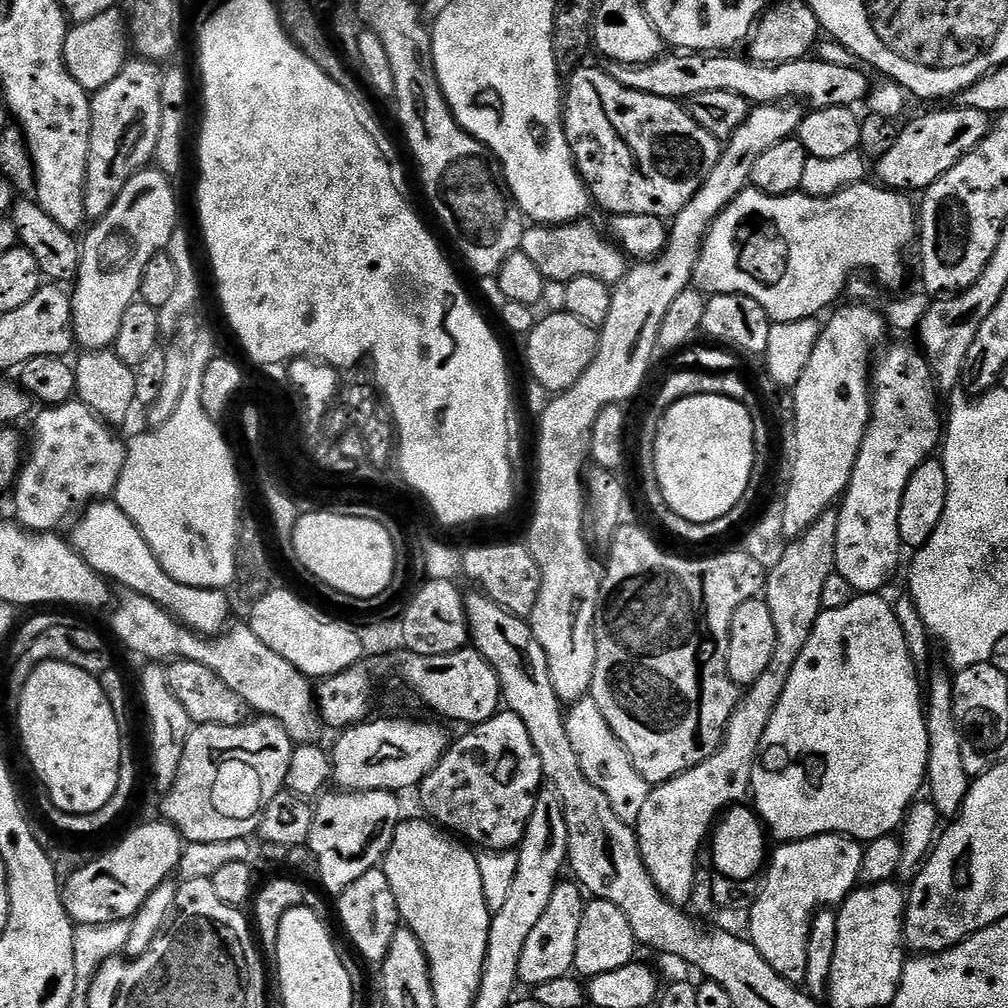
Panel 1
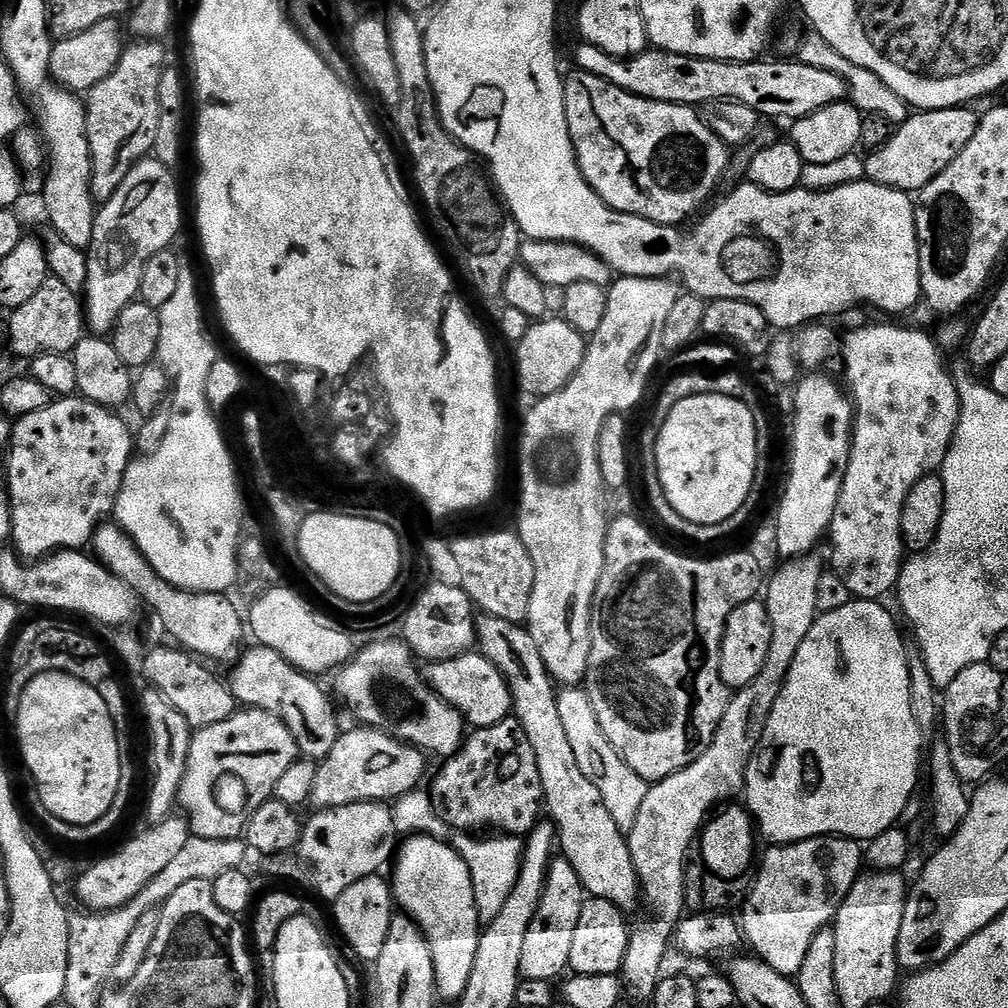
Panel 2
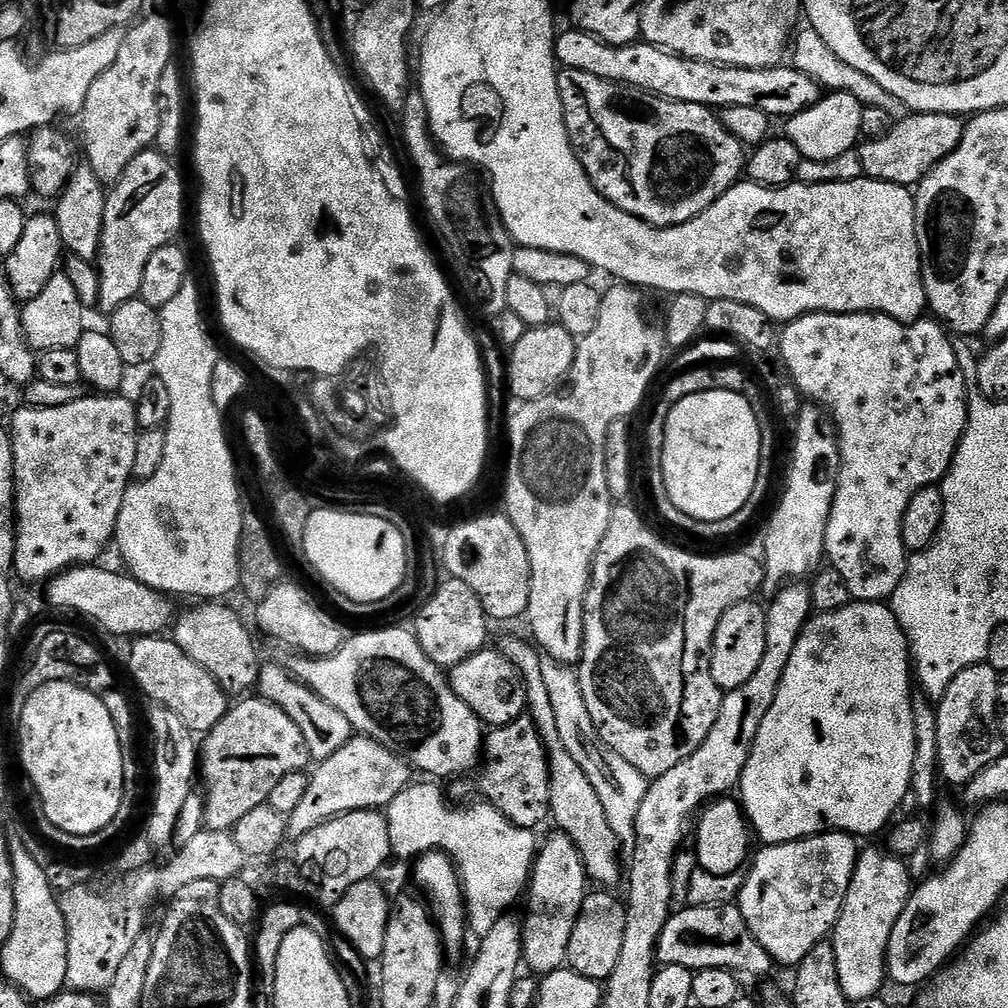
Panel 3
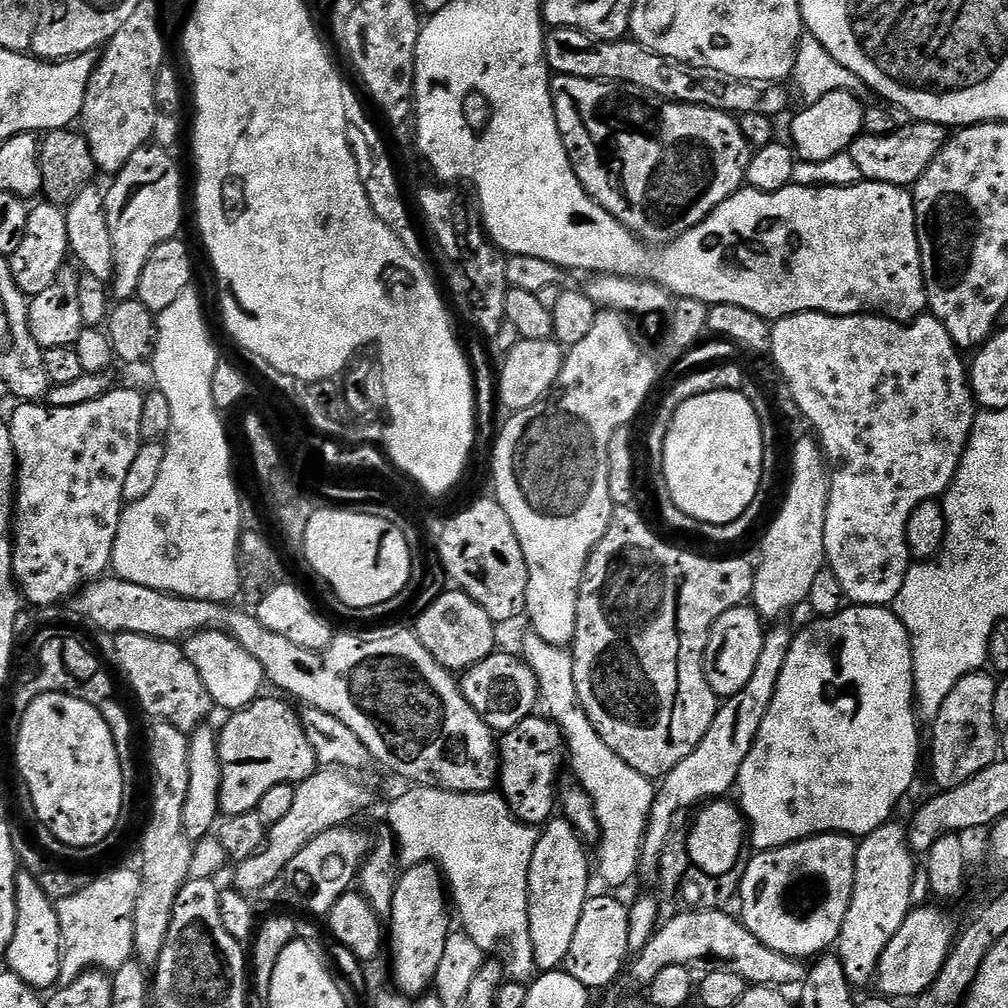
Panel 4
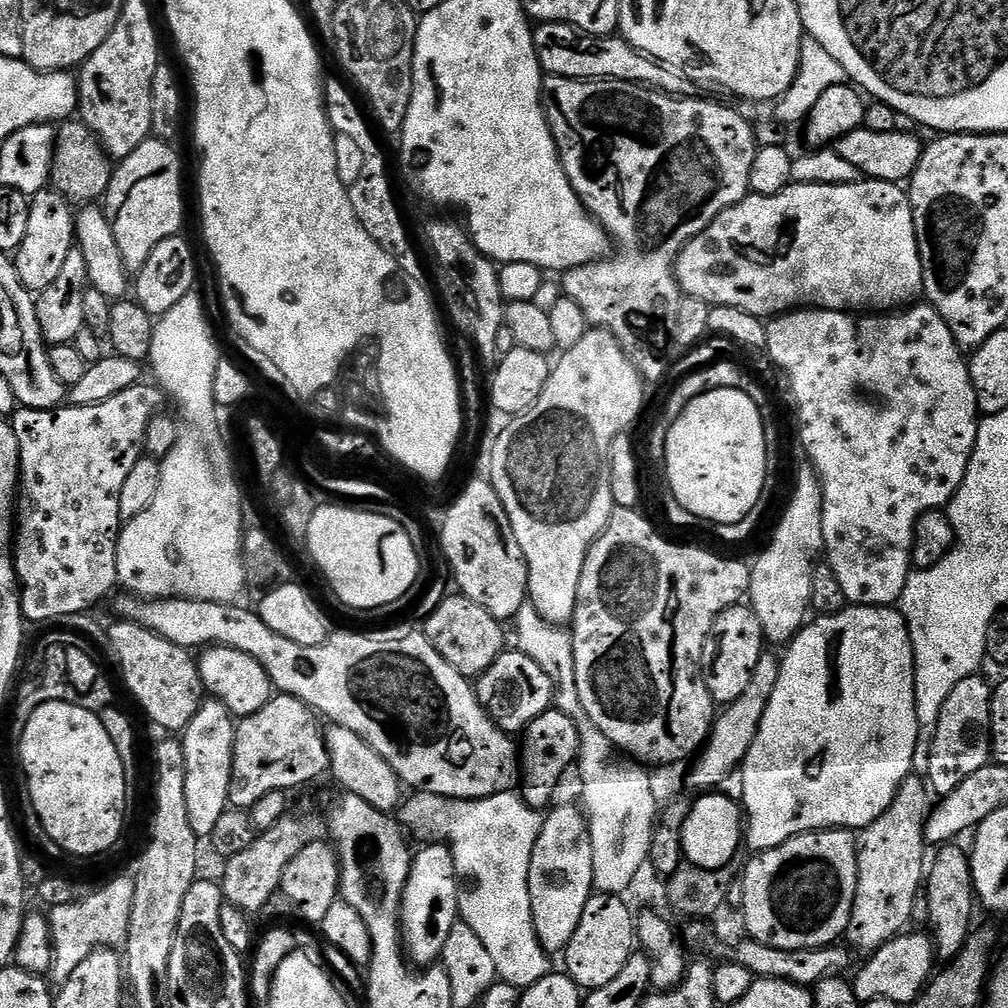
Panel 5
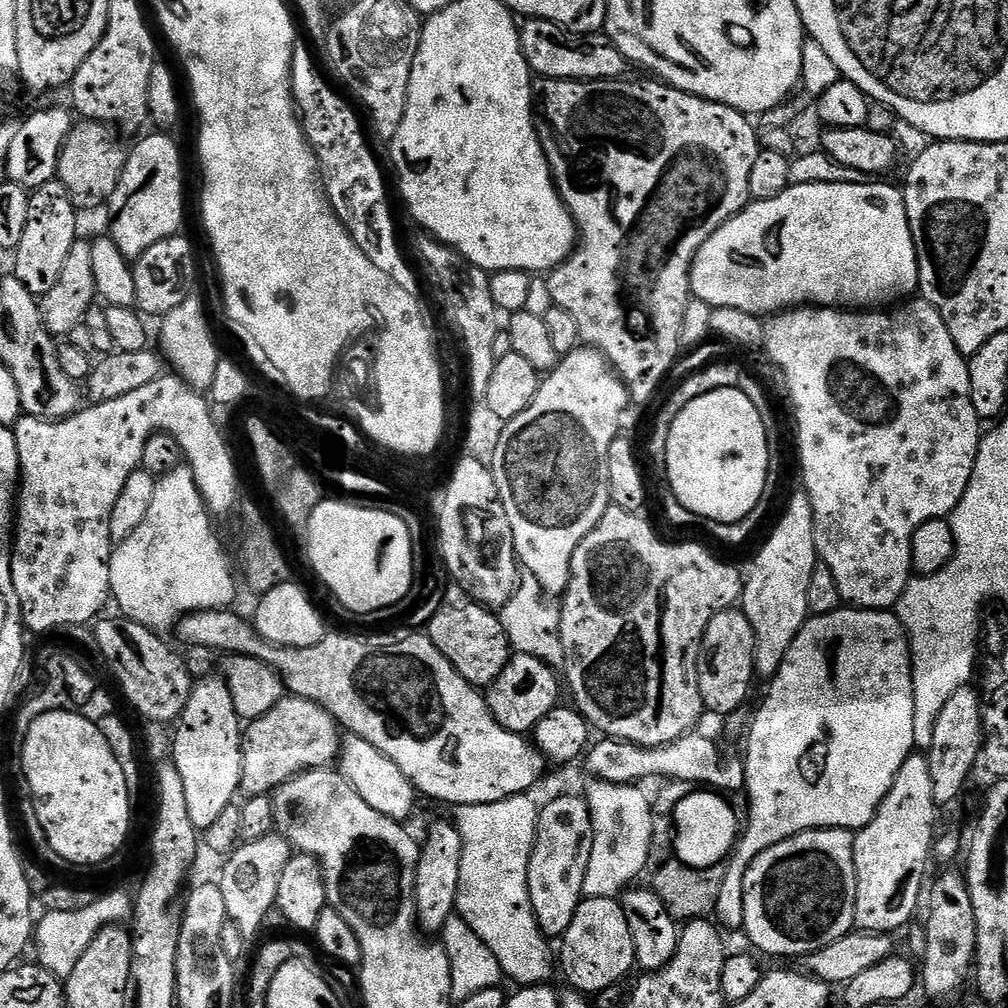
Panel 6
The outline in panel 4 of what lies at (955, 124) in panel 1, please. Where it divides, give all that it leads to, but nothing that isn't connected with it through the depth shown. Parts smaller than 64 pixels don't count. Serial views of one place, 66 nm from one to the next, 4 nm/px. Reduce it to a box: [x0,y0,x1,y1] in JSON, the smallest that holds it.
[850,120,949,188]

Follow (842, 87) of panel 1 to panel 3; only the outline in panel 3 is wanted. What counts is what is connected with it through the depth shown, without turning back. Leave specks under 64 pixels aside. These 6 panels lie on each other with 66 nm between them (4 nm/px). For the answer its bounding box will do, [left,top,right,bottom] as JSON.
[556,31,822,118]

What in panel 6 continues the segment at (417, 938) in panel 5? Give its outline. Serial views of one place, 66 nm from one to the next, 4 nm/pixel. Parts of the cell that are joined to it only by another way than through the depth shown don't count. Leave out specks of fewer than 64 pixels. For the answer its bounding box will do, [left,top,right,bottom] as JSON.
[416,819,462,934]

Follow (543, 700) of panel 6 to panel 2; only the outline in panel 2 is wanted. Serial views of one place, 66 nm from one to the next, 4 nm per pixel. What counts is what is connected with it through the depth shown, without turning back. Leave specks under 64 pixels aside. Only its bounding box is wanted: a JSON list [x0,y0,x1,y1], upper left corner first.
[426,654,513,729]

